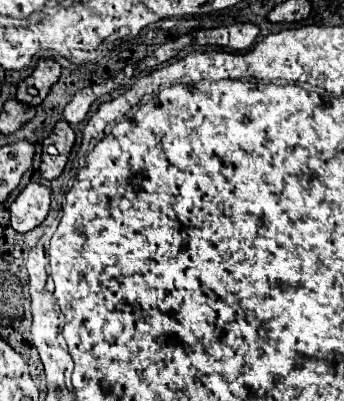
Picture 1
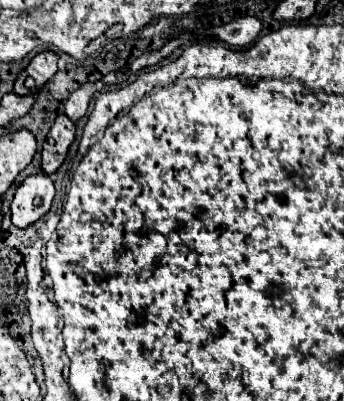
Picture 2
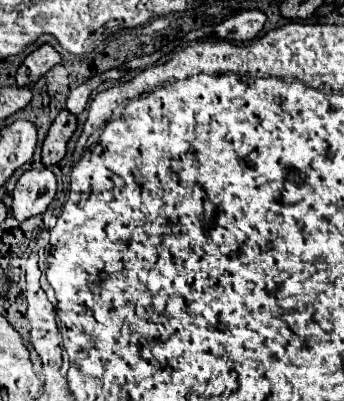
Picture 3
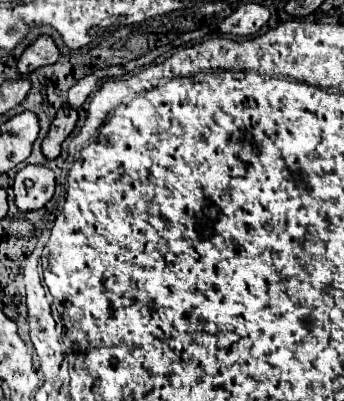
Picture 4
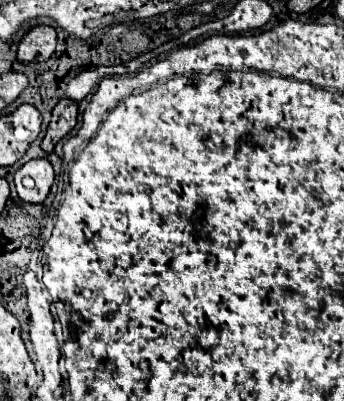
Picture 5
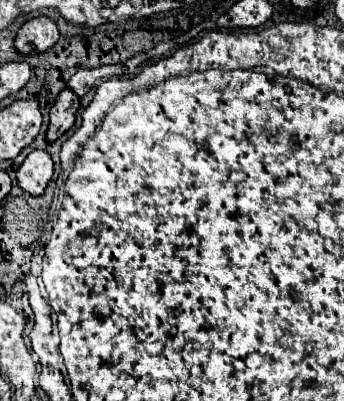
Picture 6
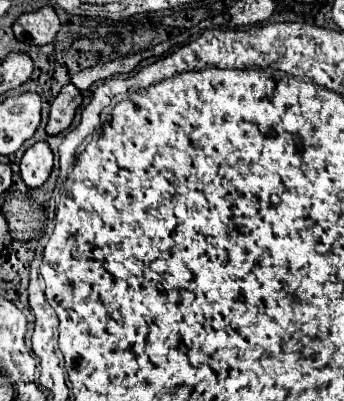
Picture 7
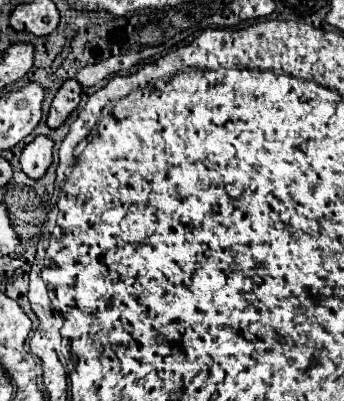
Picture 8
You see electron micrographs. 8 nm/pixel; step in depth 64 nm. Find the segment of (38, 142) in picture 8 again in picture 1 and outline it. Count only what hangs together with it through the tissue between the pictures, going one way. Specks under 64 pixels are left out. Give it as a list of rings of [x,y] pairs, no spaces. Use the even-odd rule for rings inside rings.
[[[30,182],[10,204],[10,224],[16,232],[28,232],[36,228],[50,210],[52,188],[42,182]]]

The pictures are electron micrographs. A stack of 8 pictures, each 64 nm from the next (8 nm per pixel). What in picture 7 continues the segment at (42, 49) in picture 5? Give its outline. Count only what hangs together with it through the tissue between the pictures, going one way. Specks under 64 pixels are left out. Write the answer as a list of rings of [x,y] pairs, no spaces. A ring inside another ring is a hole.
[[[44,6],[36,12],[24,12],[14,22],[16,38],[30,38],[34,44],[48,44],[56,38],[60,20],[52,6]]]

